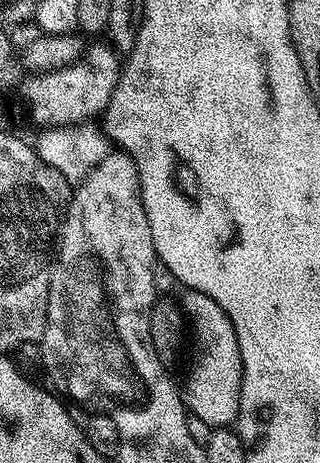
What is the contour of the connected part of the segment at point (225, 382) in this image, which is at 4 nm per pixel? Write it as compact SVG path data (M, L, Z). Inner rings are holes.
M184 290L181 310L189 324L189 335L195 338L195 352L191 355L191 368L187 371L185 406L190 414L201 417L211 428L234 424L239 417L243 362L237 333L221 305L205 293Z

